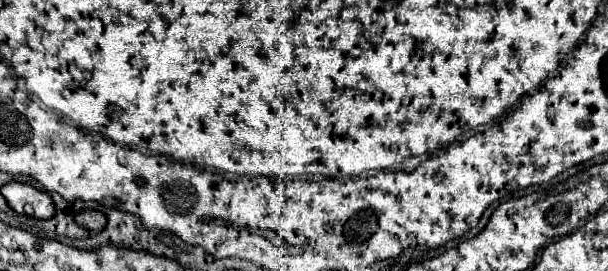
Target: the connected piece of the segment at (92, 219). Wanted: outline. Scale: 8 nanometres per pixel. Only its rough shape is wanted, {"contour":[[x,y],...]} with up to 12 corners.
{"contour":[[98,210],[76,214],[76,224],[90,232],[102,232],[106,216]]}

